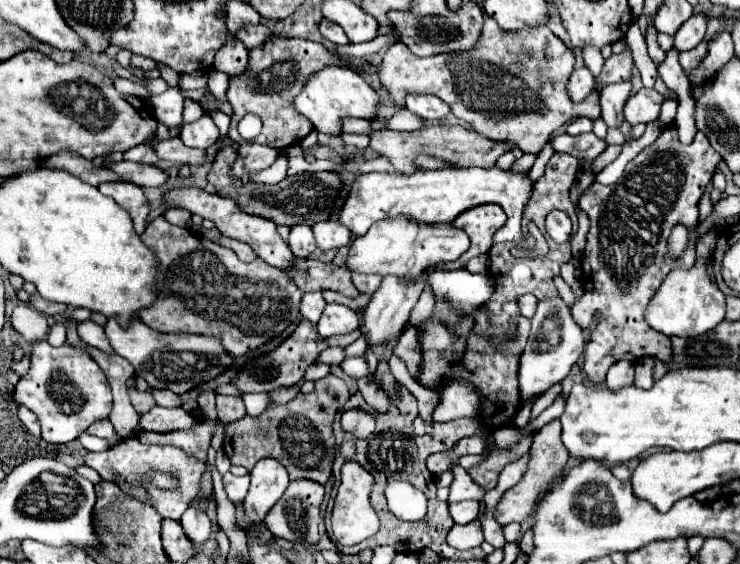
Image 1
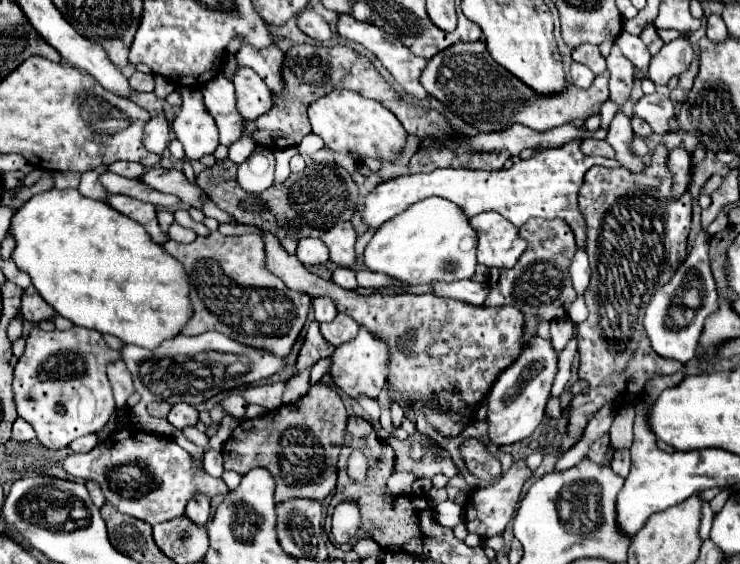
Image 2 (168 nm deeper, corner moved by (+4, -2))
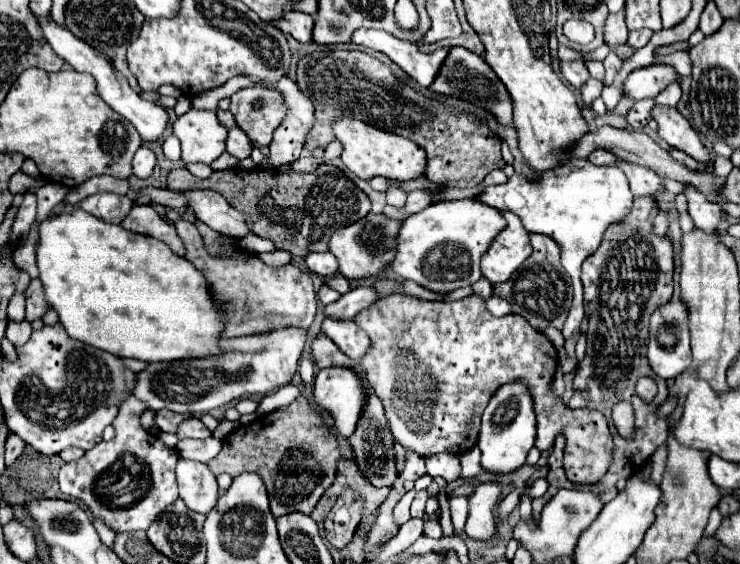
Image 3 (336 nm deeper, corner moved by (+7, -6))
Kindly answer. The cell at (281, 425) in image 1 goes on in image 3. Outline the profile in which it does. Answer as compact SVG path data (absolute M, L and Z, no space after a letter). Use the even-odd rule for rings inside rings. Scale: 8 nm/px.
M295 400L279 408L275 416L261 416L225 436L221 452L207 466L213 474L259 474L267 486L271 512L279 518L289 512L311 514L323 492L333 484L339 458L337 438L321 424L321 416L311 410L307 400Z

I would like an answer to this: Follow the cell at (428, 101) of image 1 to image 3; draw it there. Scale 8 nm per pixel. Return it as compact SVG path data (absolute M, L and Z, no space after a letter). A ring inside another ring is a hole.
M363 28L355 32L353 42L387 54L397 66L401 66L413 80L417 80L425 88L433 84L435 76L439 74L449 50L451 50L449 46L445 46L431 54L423 54L423 52L419 52L419 48L415 44L403 42L381 30L363 30Z

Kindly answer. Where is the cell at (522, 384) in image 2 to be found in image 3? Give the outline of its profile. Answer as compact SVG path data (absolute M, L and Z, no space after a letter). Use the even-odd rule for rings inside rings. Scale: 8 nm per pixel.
M511 382L499 388L483 412L477 448L481 450L481 468L491 474L511 474L525 464L529 450L535 444L535 412L531 394L521 382Z

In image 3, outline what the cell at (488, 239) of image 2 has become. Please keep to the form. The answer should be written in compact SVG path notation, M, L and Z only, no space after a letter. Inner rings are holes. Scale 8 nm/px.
M501 212L501 214L507 220L507 230L503 230L497 236L497 240L493 240L481 264L483 276L491 284L501 284L503 280L507 280L533 252L529 234L525 232L521 220L511 212Z

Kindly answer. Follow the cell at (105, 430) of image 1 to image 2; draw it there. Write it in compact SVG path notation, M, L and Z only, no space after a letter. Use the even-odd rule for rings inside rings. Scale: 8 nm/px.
M86 434L86 436L82 436L82 438L78 438L78 440L74 440L72 444L70 444L70 448L74 450L74 452L88 452L88 450L92 450L96 446L96 434Z

